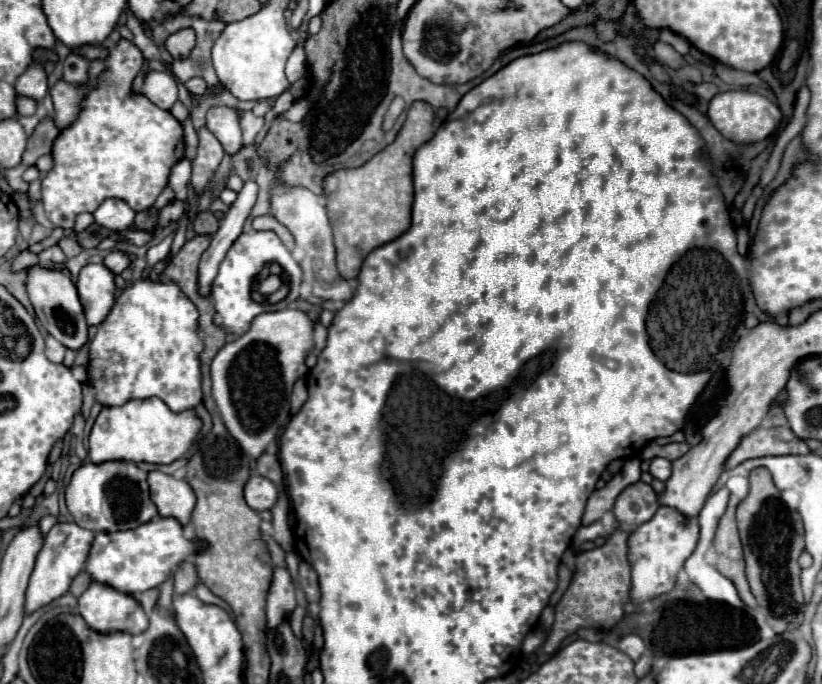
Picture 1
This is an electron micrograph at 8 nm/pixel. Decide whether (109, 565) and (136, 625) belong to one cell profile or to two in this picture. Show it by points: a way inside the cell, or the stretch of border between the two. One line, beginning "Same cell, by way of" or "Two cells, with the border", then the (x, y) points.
Two cells, with the border (93, 581), (105, 584), (122, 594), (129, 594), (134, 597)

